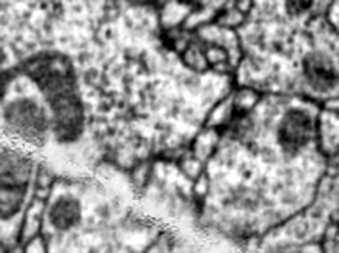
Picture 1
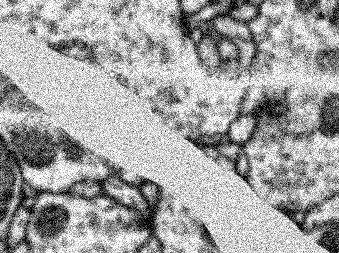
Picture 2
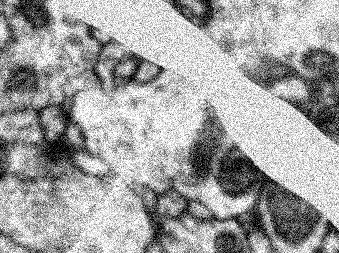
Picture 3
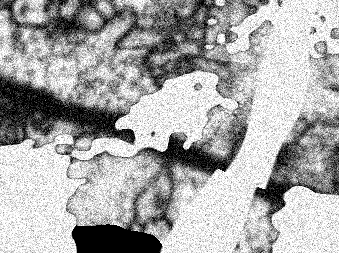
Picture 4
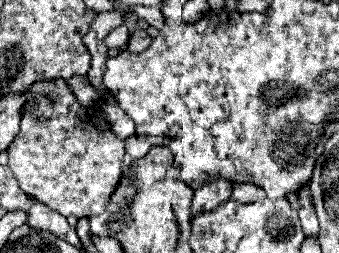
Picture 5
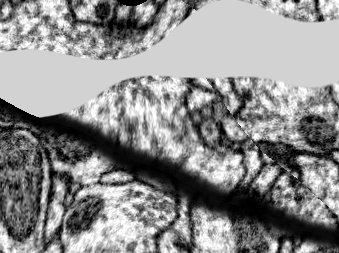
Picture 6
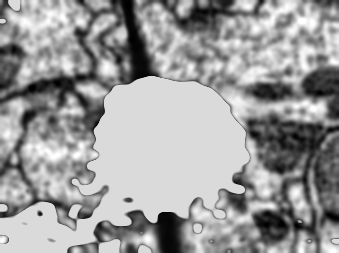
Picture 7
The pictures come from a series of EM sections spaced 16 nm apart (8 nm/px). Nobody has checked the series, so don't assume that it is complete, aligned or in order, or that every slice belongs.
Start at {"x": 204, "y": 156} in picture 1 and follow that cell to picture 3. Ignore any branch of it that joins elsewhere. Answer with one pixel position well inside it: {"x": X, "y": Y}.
{"x": 93, "y": 167}

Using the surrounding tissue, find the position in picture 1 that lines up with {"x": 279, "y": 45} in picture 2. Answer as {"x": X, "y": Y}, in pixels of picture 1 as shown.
{"x": 267, "y": 49}

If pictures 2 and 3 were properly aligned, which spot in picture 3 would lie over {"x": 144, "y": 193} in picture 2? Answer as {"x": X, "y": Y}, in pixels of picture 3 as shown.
{"x": 153, "y": 198}

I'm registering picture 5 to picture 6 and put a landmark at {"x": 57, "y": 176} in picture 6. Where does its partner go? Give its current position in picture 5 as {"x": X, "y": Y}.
{"x": 305, "y": 183}

